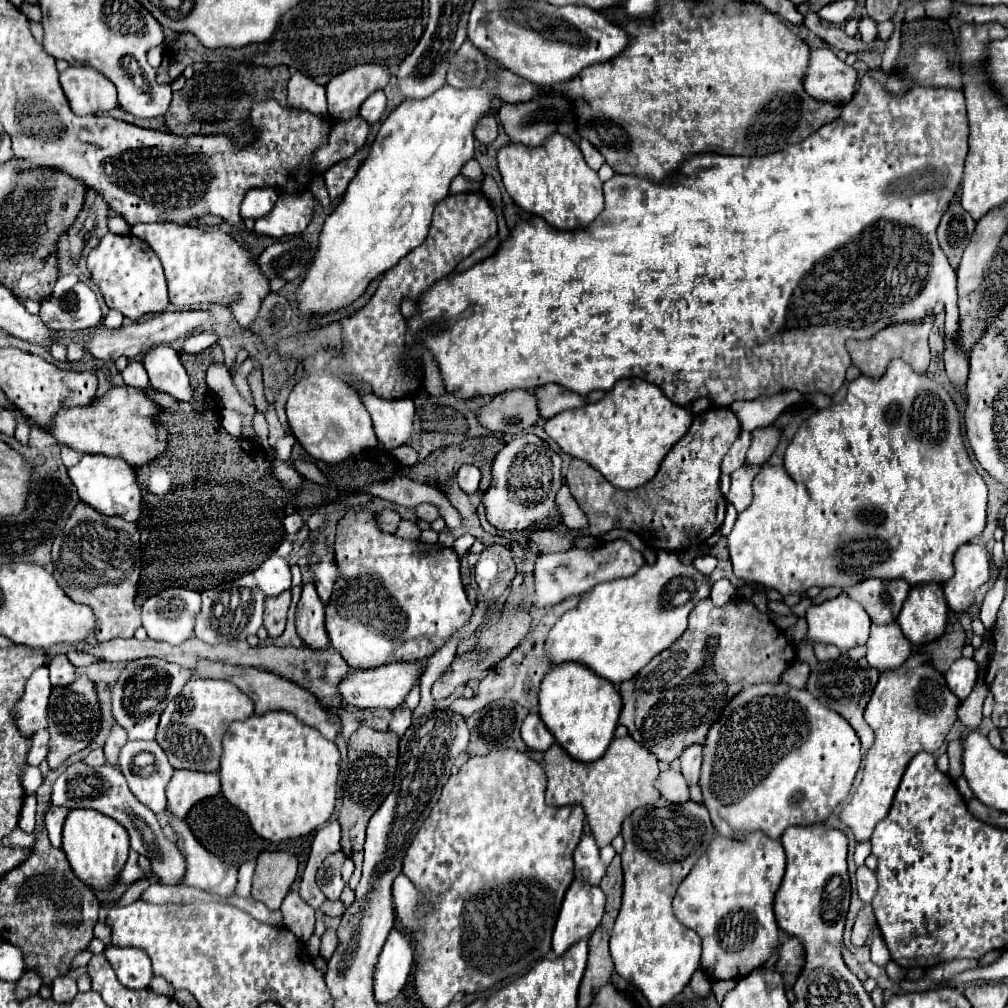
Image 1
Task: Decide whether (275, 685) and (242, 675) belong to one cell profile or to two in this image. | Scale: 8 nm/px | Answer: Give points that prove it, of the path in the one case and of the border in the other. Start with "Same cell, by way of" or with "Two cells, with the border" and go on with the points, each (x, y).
Same cell, by way of (259, 677)

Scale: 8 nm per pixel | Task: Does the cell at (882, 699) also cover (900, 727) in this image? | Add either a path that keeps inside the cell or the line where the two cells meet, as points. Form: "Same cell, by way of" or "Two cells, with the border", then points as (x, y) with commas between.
Same cell, by way of (901, 709)

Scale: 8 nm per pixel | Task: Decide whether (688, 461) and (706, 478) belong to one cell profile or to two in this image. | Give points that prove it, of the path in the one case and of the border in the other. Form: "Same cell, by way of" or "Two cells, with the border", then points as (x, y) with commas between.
Same cell, by way of (693, 468), (705, 473)

